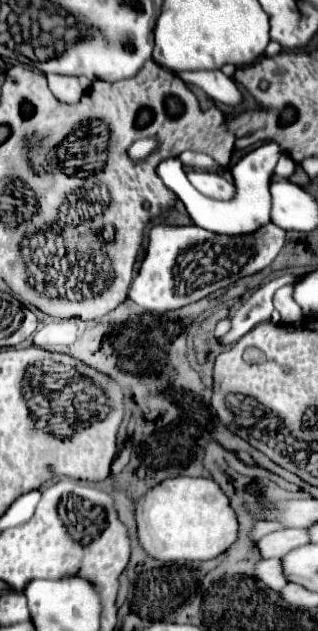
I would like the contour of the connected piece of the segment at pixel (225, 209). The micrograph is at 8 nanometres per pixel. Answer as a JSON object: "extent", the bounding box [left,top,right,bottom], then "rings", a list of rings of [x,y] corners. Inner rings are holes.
{"extent":[157,142,281,236],"rings":[[[267,142],[259,148],[255,148],[253,152],[247,152],[235,166],[231,166],[233,168],[233,180],[237,186],[237,194],[235,194],[235,200],[229,200],[229,202],[217,202],[217,200],[208,198],[195,190],[191,186],[191,182],[187,180],[183,164],[179,162],[179,158],[163,160],[157,166],[157,174],[163,180],[163,184],[179,196],[179,200],[185,204],[191,220],[197,226],[201,226],[209,232],[225,234],[225,236],[239,236],[239,234],[247,234],[247,232],[257,232],[259,228],[263,228],[263,224],[267,224],[271,220],[269,184],[271,184],[273,168],[275,168],[279,156],[281,156],[279,146],[275,142]],[[245,164],[249,166],[249,170]],[[239,166],[241,166],[241,170],[239,170]]]}

